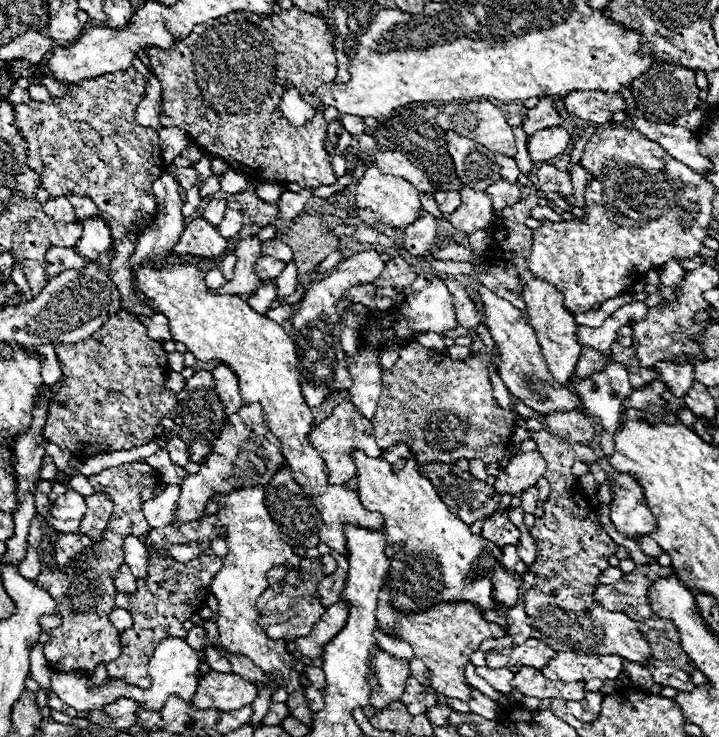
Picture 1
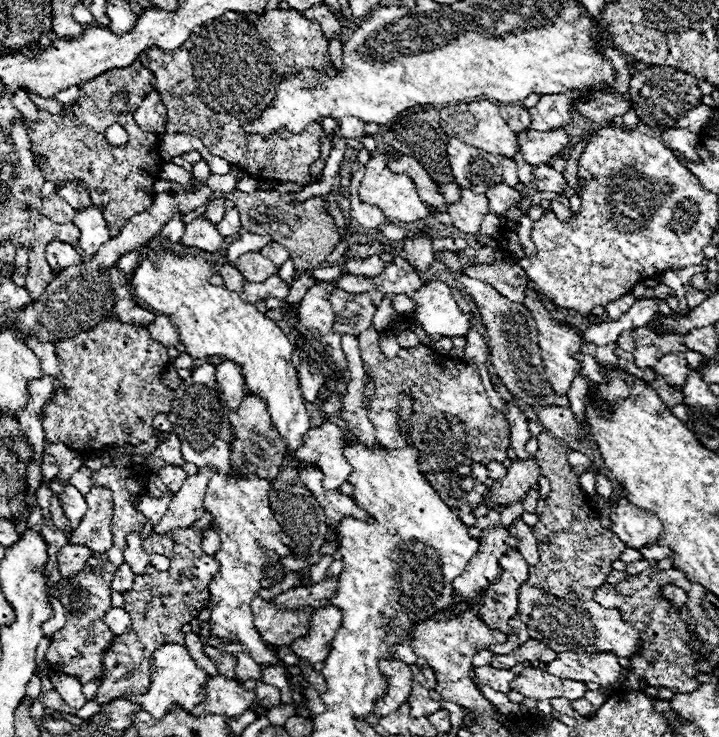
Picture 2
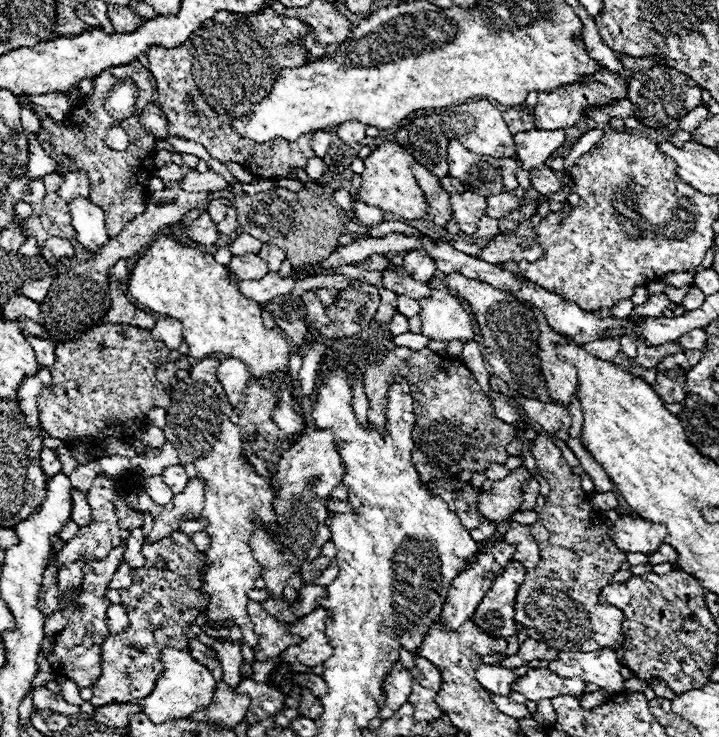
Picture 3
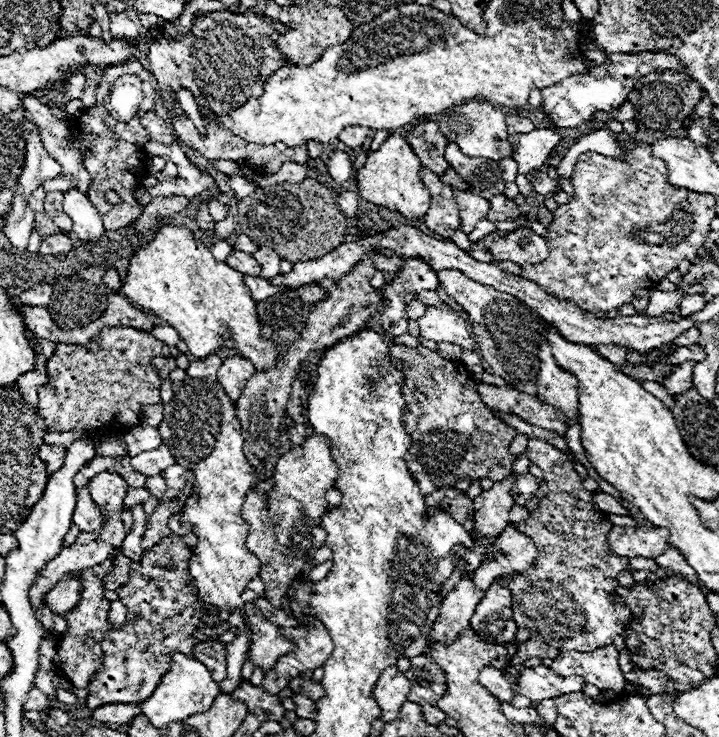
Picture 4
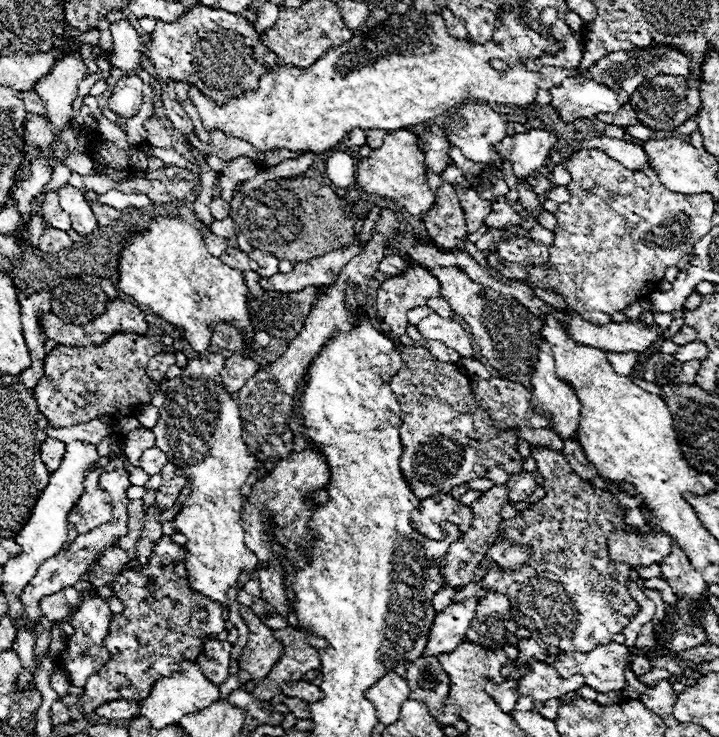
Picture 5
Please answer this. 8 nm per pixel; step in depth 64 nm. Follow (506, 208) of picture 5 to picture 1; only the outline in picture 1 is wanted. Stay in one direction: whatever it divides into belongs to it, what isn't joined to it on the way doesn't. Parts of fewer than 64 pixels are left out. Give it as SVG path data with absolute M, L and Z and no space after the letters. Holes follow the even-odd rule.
M500 180L500 182L494 182L492 186L488 186L488 194L492 196L496 210L502 210L504 206L512 206L512 204L520 202L518 186L510 184L506 180Z

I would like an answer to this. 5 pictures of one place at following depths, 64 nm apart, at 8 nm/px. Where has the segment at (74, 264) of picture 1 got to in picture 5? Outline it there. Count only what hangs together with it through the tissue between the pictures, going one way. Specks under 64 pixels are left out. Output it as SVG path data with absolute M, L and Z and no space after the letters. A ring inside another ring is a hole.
M56 228L46 230L42 234L42 238L40 238L40 250L46 252L46 254L48 252L60 252L62 248L66 248L70 244L72 244L70 236L66 232L62 232L62 230L56 230Z

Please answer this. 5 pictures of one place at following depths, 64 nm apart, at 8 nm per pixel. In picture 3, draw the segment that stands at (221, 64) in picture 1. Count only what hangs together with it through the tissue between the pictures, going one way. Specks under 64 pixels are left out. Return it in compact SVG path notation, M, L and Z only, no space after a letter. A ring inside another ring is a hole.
M264 8L260 14L232 14L232 12L220 12L212 22L206 22L204 28L198 28L184 46L178 46L176 50L164 50L160 46L152 46L148 50L150 66L148 70L156 78L156 92L158 92L158 104L164 110L168 118L168 130L172 136L180 136L186 140L200 142L208 154L220 162L238 162L248 172L260 178L288 178L294 168L306 168L306 162L314 158L314 150L310 146L314 132L304 134L296 142L288 142L284 138L274 138L272 142L258 144L254 140L248 140L232 130L232 118L242 118L244 114L250 114L256 102L262 102L278 78L282 68L300 68L308 64L308 52L304 44L298 40L308 32L308 24L298 18L288 18L282 14L276 14L272 8Z

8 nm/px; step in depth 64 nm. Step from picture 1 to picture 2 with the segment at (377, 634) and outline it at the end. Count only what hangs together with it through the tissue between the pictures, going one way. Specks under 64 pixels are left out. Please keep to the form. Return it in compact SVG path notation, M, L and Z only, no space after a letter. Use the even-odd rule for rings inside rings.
M407 643L396 644L389 648L389 652L395 659L401 660L408 665L414 663L418 658L411 646Z

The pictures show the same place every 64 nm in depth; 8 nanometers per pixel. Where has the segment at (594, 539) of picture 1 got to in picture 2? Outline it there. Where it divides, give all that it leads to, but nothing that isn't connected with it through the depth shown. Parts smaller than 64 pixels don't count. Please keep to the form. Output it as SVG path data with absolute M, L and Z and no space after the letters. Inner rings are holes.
M542 432L536 436L538 440L538 452L536 458L540 460L540 468L544 470L544 478L550 480L552 492L546 498L544 512L540 514L540 520L534 525L534 536L538 540L538 550L540 550L540 562L536 566L530 566L530 578L526 584L520 588L518 596L518 612L524 618L522 620L528 628L536 630L542 640L554 640L548 642L548 646L556 652L612 652L620 658L632 658L640 650L640 632L630 624L624 622L622 614L618 610L608 610L602 608L600 604L594 604L594 590L600 588L606 580L606 574L612 570L612 562L620 558L622 550L626 548L616 534L600 526L598 516L592 512L592 506L588 502L588 496L582 492L578 484L578 476L572 472L570 462L568 462L568 448L558 442L552 434Z

